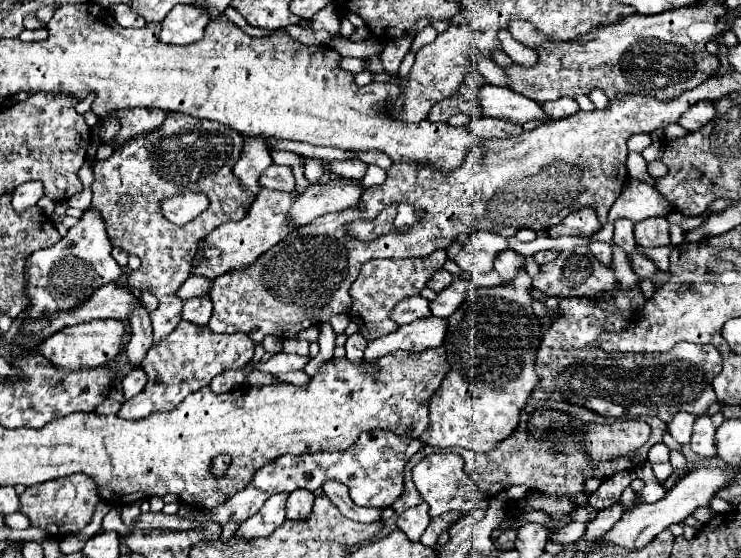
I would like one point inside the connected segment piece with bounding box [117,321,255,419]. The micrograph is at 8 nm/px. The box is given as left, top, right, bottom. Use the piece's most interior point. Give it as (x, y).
(188, 359)

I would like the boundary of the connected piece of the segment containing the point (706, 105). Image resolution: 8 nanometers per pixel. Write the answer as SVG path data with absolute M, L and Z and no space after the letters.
M699 101L687 113L683 113L683 117L679 119L679 123L687 131L697 131L705 123L709 123L713 117L715 117L715 103L713 101Z

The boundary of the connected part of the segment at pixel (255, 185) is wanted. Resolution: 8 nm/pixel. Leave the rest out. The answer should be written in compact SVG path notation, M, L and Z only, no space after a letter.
M245 137L245 147L239 161L233 167L233 175L239 179L243 191L257 195L261 191L259 177L271 167L271 155L263 137Z

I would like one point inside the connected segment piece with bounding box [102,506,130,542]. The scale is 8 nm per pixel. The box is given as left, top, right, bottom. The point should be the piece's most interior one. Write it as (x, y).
(112, 520)

